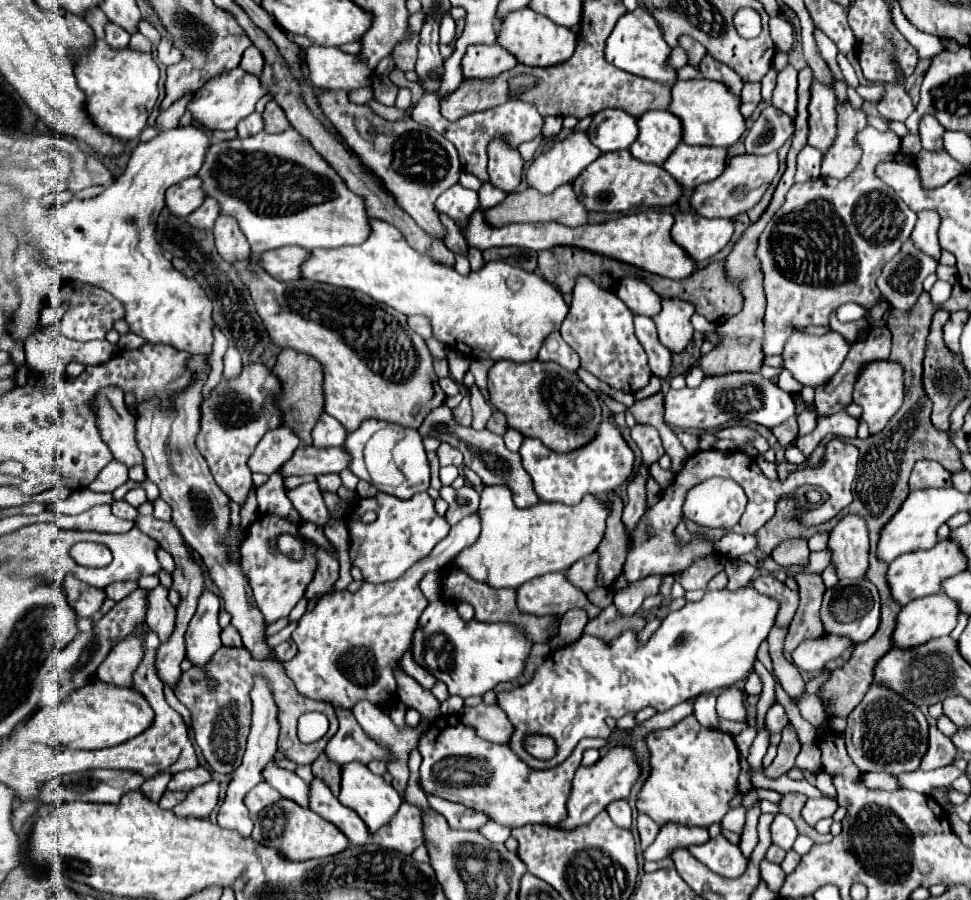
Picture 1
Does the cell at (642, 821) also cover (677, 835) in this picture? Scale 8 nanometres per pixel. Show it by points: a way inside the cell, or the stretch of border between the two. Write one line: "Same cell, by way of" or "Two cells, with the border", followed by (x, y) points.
Two cells, with the border (644, 851), (649, 846), (651, 846), (651, 844), (653, 844), (655, 838), (657, 838), (657, 836), (659, 835), (660, 827)

